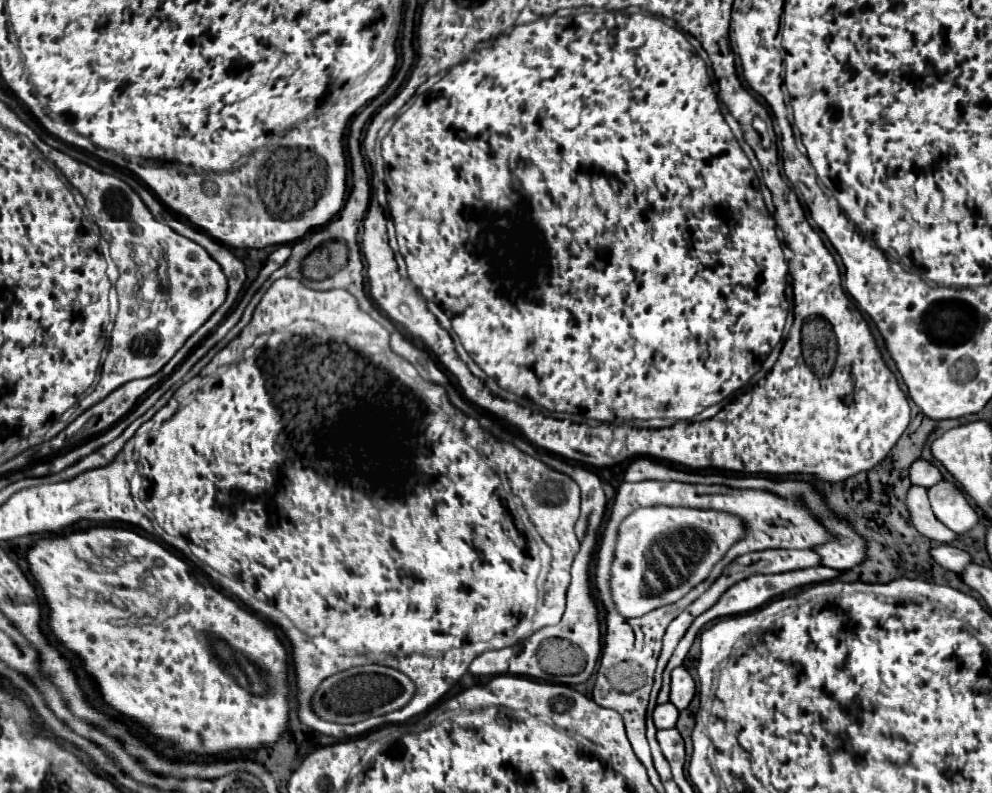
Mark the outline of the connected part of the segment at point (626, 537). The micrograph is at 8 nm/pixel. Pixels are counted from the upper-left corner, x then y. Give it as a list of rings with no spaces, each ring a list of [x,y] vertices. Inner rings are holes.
[[[644,507],[634,513],[630,513],[618,531],[618,547],[616,547],[616,559],[612,563],[612,597],[616,603],[616,609],[624,617],[642,617],[652,609],[658,609],[662,605],[670,605],[684,597],[694,585],[702,583],[708,579],[712,567],[726,555],[726,551],[746,535],[744,523],[740,523],[736,515],[722,513],[722,511],[712,511],[712,509],[686,509],[686,507]],[[676,535],[678,539],[686,541],[692,545],[692,557],[684,565],[674,565],[678,583],[670,583],[662,593],[656,593],[654,589],[648,587],[644,573],[648,569],[648,551],[660,537],[670,537]]]

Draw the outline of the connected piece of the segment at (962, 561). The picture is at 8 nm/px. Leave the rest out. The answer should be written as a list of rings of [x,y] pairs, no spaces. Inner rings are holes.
[[[940,545],[940,547],[932,549],[930,553],[932,553],[934,561],[938,561],[942,567],[946,567],[954,573],[962,573],[972,563],[970,553],[966,553],[958,547],[952,547],[952,545]]]

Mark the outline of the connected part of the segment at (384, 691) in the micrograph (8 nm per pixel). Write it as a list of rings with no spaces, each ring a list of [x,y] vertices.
[[[368,663],[368,665],[340,671],[324,679],[318,685],[316,693],[312,695],[312,711],[324,721],[352,725],[372,715],[386,715],[390,711],[402,709],[414,697],[414,691],[416,687],[408,675],[386,665]]]

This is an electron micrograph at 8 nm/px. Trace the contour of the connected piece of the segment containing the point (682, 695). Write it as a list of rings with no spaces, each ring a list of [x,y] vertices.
[[[676,667],[672,671],[672,691],[670,691],[670,703],[676,705],[678,711],[686,709],[696,695],[696,683],[686,667]]]

